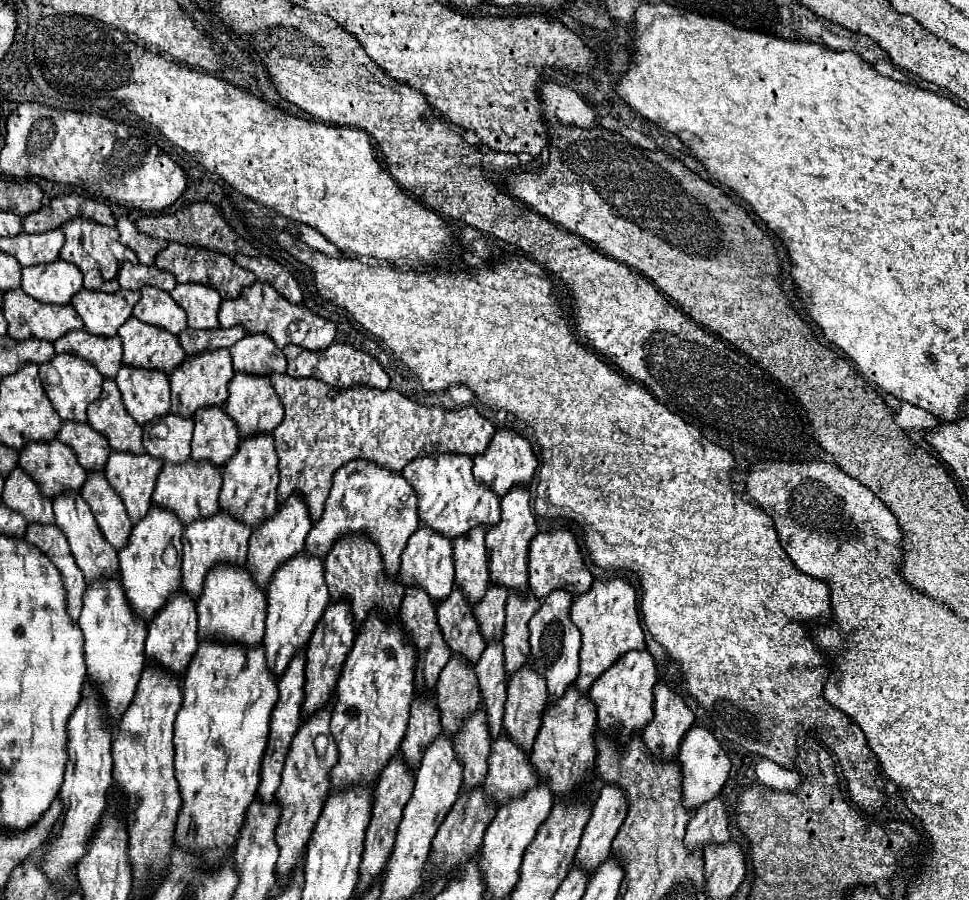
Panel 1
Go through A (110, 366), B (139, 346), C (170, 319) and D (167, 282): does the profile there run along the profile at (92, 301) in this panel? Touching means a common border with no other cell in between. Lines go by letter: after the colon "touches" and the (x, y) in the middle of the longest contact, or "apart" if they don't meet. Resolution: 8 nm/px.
A: touches (98, 334)
B: touches (122, 324)
C: touches (136, 303)
D: touches (129, 289)

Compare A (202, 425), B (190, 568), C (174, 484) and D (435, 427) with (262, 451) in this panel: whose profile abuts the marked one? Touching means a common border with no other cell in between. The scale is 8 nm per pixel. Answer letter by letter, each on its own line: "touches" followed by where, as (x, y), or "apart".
A: touches (233, 454)
B: touches (236, 517)
C: touches (220, 487)
D: touches (277, 467)

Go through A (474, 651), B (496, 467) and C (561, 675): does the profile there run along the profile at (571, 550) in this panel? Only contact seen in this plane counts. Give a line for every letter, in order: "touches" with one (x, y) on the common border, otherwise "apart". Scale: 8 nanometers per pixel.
A: apart
B: apart
C: touches (559, 588)

